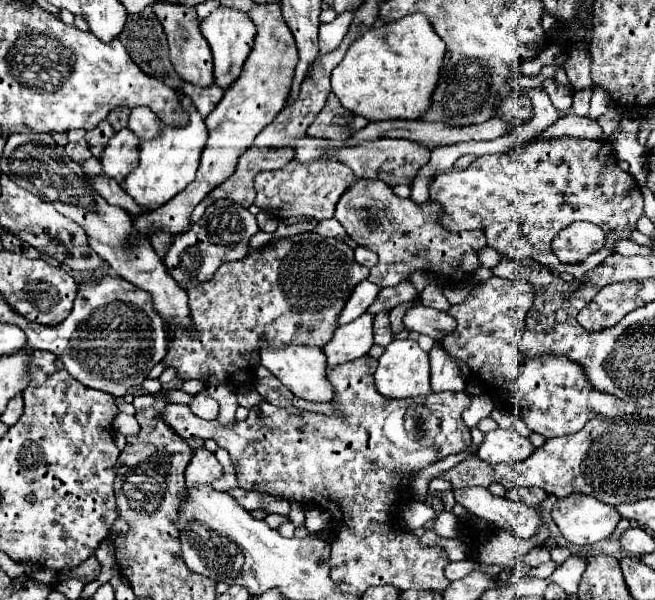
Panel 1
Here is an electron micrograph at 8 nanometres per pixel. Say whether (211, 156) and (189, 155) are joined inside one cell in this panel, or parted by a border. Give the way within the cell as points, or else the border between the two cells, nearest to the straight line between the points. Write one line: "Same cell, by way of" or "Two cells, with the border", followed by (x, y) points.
Two cells, with the border (144, 211), (153, 211), (165, 205), (194, 181), (204, 145), (208, 140), (208, 130), (206, 129), (204, 118)

